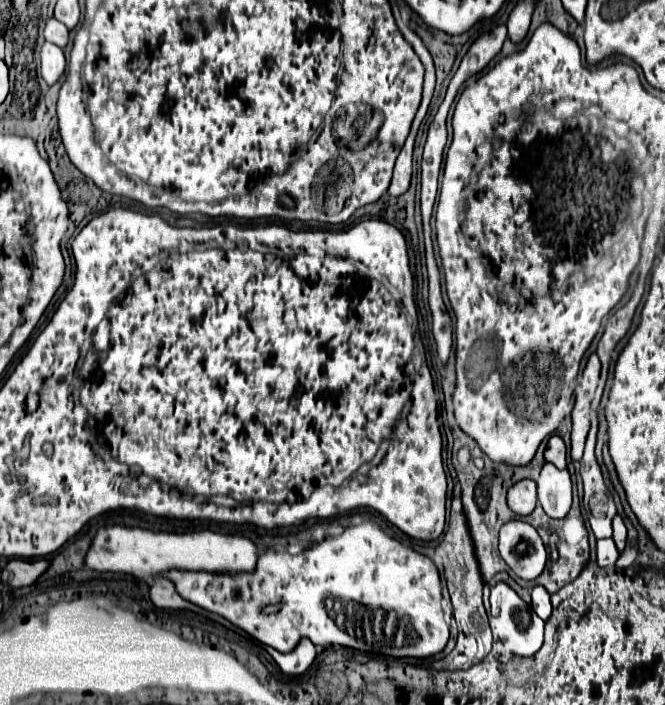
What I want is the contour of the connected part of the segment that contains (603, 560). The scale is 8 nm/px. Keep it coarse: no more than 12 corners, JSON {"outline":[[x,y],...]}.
{"outline":[[612,538],[596,542],[598,564],[612,566],[618,548]]}

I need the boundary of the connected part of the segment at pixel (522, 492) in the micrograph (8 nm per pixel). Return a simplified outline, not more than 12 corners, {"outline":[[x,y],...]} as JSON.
{"outline":[[520,480],[508,490],[508,506],[520,516],[536,508],[536,482]]}

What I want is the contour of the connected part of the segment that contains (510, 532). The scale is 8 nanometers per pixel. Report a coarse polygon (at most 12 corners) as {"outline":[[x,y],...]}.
{"outline":[[524,520],[500,528],[500,556],[524,580],[540,576],[544,542]]}

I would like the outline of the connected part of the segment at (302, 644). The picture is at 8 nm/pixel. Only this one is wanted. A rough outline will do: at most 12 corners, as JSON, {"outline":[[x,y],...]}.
{"outline":[[302,638],[288,654],[268,654],[290,676],[306,672],[316,658],[314,644]]}

